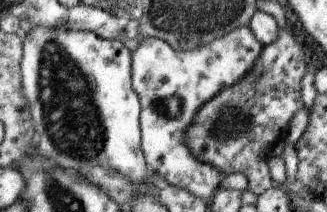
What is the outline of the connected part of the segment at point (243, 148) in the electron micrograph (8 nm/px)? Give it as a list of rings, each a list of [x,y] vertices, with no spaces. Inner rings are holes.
[[[288,20],[286,26],[279,29],[276,40],[262,49],[255,62],[255,68],[246,77],[235,85],[220,91],[210,101],[203,104],[196,113],[195,120],[190,122],[185,137],[191,153],[196,158],[212,164],[226,175],[233,172],[244,172],[249,180],[247,189],[258,195],[274,184],[267,165],[268,150],[274,144],[284,140],[288,133],[290,120],[303,107],[301,80],[307,72],[308,63],[302,45],[294,37],[293,29],[294,25],[291,25]]]

